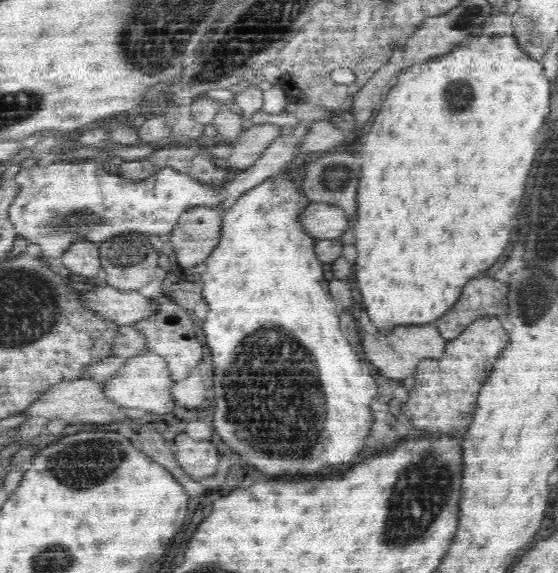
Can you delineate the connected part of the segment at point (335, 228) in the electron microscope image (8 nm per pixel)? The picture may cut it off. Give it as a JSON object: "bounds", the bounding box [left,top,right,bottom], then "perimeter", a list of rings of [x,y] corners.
{"bounds":[301,201,349,239],"perimeter":[[[315,201],[301,218],[307,233],[318,239],[340,239],[349,232],[349,214],[343,207],[325,201]]]}

